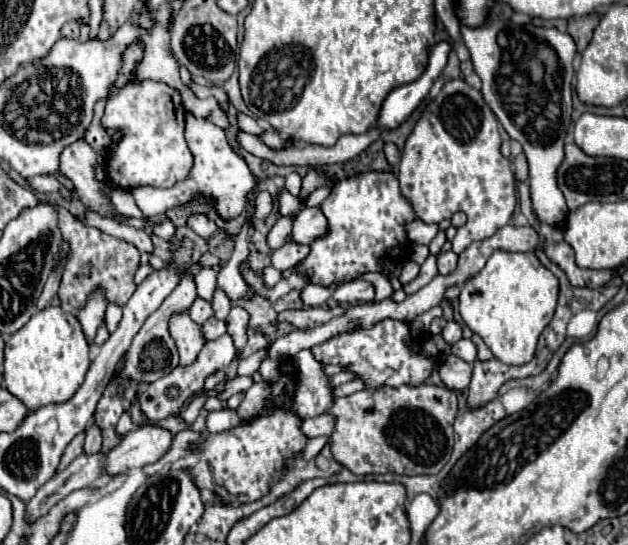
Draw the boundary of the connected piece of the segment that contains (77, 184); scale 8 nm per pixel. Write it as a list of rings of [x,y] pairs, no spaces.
[[[84,140],[68,146],[60,156],[60,170],[72,180],[80,202],[100,216],[116,218],[120,216],[120,212],[116,210],[112,200],[102,192],[102,182],[96,180],[96,164],[96,152]]]

